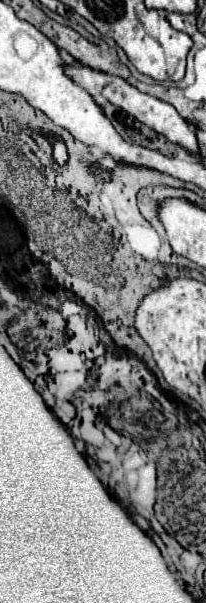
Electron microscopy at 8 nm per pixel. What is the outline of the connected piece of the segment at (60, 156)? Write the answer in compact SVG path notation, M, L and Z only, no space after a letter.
M42 131L42 135L52 145L52 159L54 159L54 163L64 167L68 163L68 147L66 147L64 139L60 135L52 135L52 133L44 133L44 131Z

